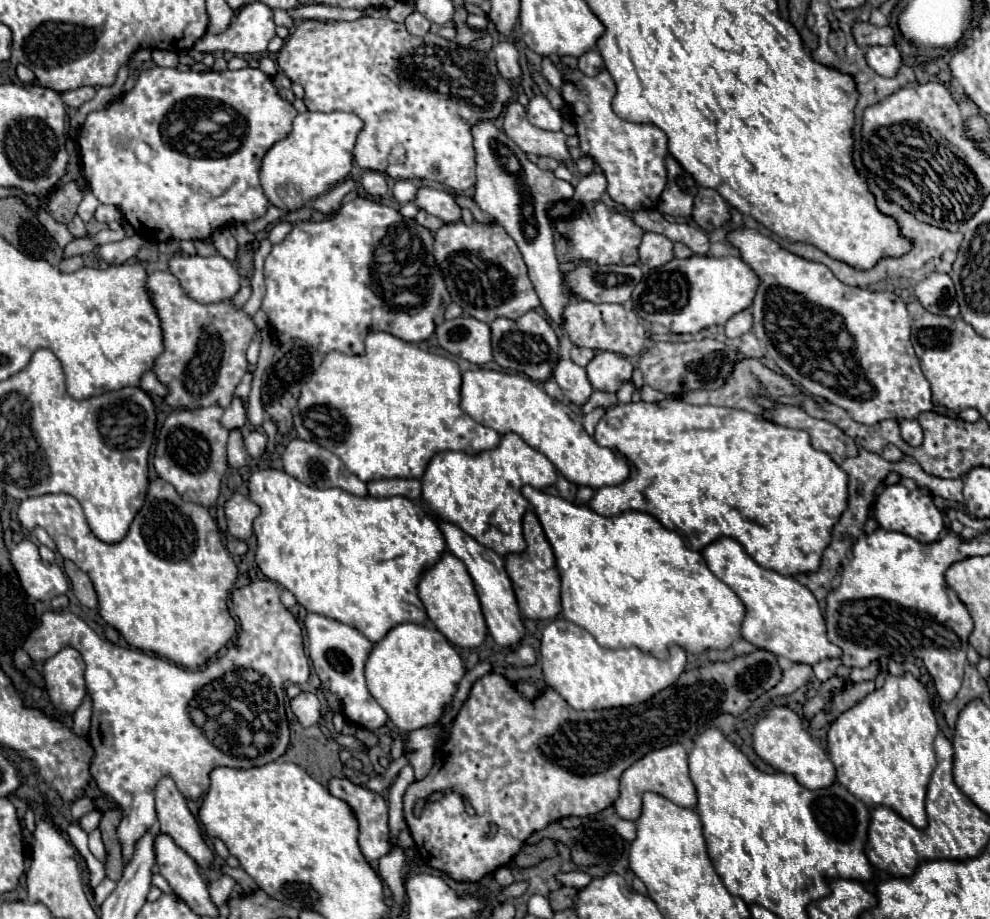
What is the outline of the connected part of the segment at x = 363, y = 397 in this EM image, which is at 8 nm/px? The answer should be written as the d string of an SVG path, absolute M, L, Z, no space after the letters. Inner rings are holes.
M371 332L367 336L367 346L365 346L365 354L361 356L349 356L349 354L341 354L341 352L329 352L323 362L313 370L313 376L303 384L301 388L301 396L297 400L297 408L293 408L293 428L297 432L299 438L303 440L311 440L321 444L323 448L327 448L329 452L333 452L337 458L341 458L341 462L345 464L345 468L349 472L353 472L359 480L369 482L369 480L383 480L383 478L393 478L393 476L405 476L405 478L421 478L425 472L427 462L431 460L431 456L435 452L441 450L463 450L469 454L481 452L481 450L489 450L495 448L499 444L499 434L479 422L475 422L471 416L467 416L461 408L459 408L459 388L461 388L461 370L459 366L443 356L437 356L433 352L424 350L416 344L409 344L389 332Z

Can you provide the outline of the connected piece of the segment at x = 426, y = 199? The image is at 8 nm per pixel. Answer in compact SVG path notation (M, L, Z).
M421 186L417 190L417 194L415 194L413 204L417 204L417 208L425 210L427 214L433 214L433 216L441 218L443 222L457 222L457 220L461 220L461 208L443 190Z

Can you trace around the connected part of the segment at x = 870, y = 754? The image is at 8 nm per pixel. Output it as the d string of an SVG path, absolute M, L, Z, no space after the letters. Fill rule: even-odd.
M905 672L903 676L887 674L881 688L867 694L863 700L859 700L855 706L845 710L831 722L827 732L827 752L837 768L837 782L849 788L849 792L853 792L853 796L857 796L865 806L889 806L915 828L925 828L925 790L935 768L933 740L937 732L937 720L925 686L917 678L913 678L911 672Z

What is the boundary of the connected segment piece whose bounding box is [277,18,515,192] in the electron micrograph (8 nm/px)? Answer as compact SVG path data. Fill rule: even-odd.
M359 18L359 20L353 20L353 22L321 22L321 20L303 20L295 26L295 30L289 34L289 38L285 40L283 48L279 50L277 54L277 64L281 66L281 70L287 74L287 78L291 82L297 82L303 86L305 90L305 106L307 110L311 112L333 112L333 110L339 110L339 112L353 112L355 116L359 116L363 120L363 128L357 136L357 142L355 142L355 150L353 150L353 156L355 156L355 162L361 166L361 168L367 168L367 170L377 170L377 172L385 172L389 174L391 178L395 180L409 180L409 178L425 178L425 180L433 180L433 182L441 182L449 188L453 188L455 192L461 192L461 190L467 190L475 184L475 150L473 150L473 138L471 138L471 124L477 122L479 118L487 118L487 120L495 120L505 104L515 96L513 94L513 88L511 84L501 78L501 74L497 72L497 66L495 66L495 60L485 54L479 54L471 48L461 48L457 46L455 42L451 40L445 40L441 38L439 34L435 32L429 32L425 34L423 38L419 36L413 36L405 30L405 24L399 24L399 22L393 22L389 18ZM395 144L403 144L405 150L407 150L407 162L405 162L405 168L401 166L393 166L387 162L387 154L391 152L391 148Z

